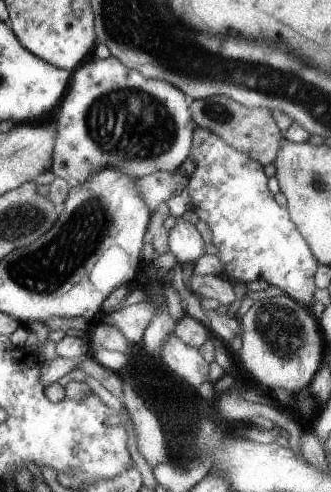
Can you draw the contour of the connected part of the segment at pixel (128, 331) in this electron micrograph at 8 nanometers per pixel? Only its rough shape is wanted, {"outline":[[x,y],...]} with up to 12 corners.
{"outline":[[148,300],[101,315],[131,345],[140,344],[157,307]]}

